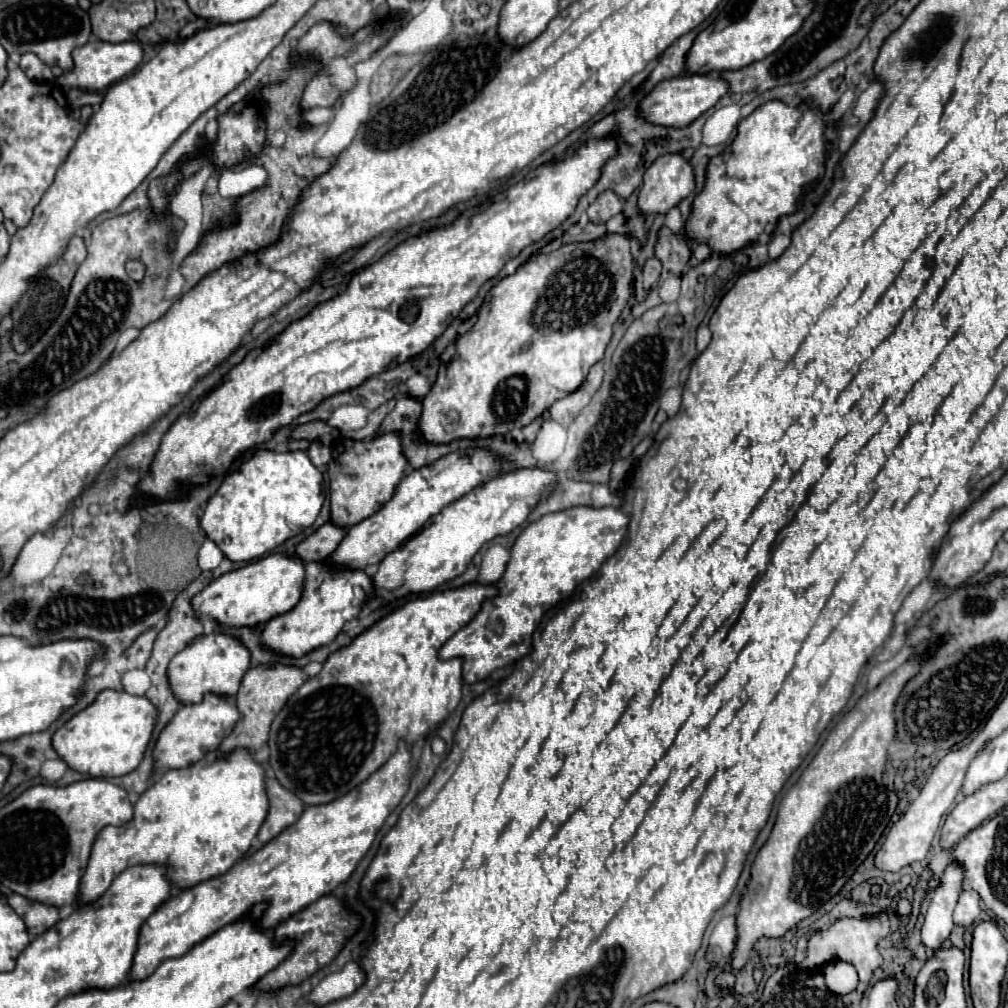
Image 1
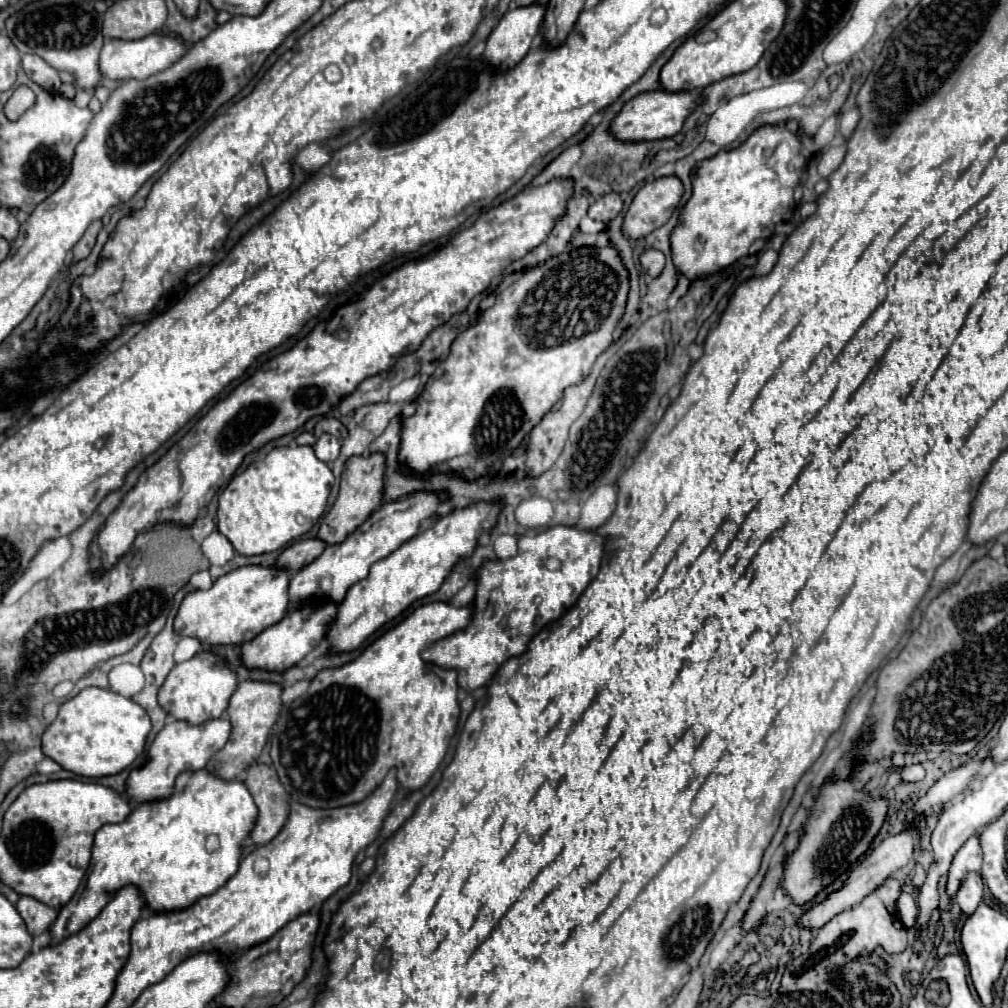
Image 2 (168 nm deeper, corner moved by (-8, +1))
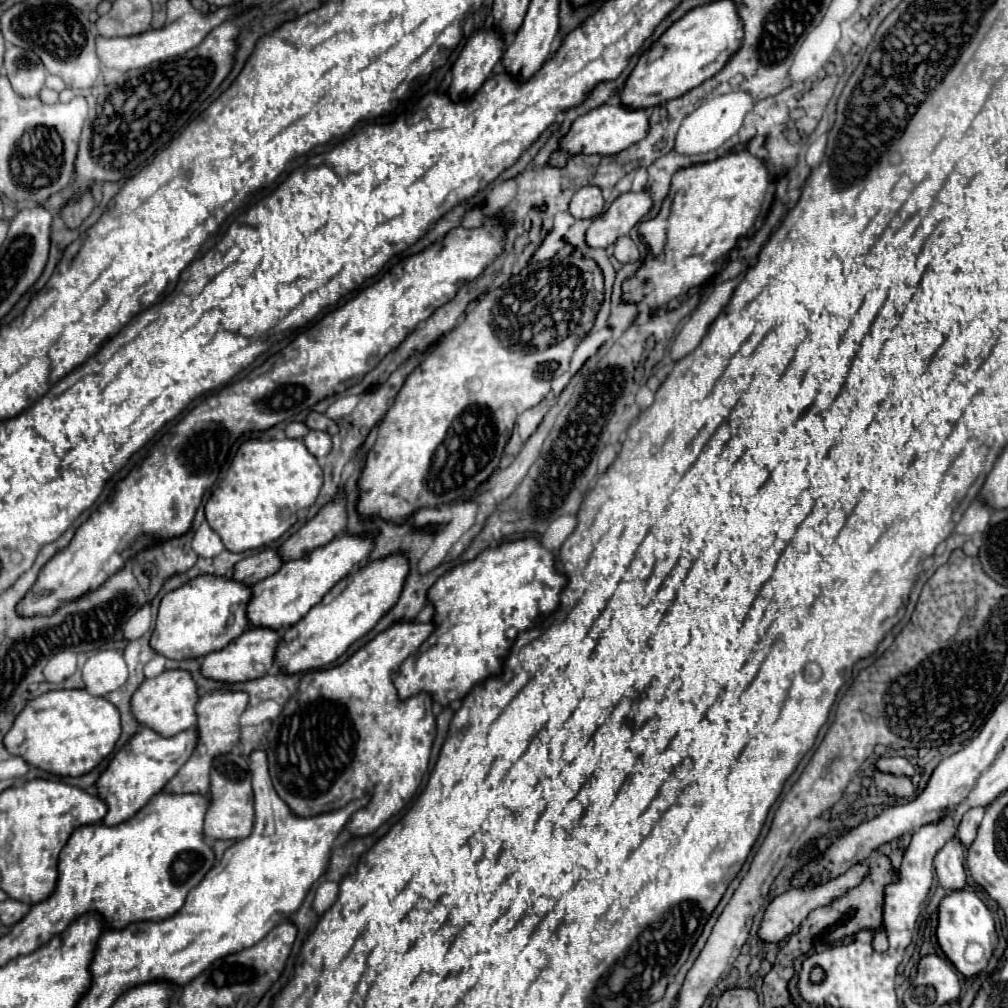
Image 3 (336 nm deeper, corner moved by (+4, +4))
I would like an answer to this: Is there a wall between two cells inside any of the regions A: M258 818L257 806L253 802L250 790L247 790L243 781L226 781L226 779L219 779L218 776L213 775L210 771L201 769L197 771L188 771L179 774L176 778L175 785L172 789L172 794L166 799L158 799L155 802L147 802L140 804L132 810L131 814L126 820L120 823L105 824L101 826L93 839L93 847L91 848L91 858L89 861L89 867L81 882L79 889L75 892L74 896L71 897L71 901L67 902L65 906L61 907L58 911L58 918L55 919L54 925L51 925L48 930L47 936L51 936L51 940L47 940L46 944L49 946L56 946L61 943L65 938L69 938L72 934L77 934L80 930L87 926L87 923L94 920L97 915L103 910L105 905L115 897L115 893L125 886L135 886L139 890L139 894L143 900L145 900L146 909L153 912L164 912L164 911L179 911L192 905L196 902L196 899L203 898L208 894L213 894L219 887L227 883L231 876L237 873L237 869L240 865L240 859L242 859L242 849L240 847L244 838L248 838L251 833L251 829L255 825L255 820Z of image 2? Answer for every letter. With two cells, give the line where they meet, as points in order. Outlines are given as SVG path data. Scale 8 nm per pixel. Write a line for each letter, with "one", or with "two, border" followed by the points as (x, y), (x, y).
A: one

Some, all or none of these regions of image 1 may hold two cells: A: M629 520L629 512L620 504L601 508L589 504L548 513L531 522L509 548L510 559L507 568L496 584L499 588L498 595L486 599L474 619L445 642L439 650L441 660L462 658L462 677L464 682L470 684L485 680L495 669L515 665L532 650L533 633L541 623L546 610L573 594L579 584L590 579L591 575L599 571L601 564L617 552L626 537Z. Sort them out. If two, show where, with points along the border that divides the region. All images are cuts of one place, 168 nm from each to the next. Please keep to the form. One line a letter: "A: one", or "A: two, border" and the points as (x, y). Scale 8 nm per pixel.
A: one

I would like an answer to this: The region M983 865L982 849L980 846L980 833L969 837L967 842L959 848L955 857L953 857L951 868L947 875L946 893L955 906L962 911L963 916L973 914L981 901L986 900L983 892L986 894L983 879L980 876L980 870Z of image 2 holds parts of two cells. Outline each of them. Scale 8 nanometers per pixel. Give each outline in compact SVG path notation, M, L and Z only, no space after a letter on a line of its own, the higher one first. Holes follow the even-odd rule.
M980 833L969 837L967 842L959 848L955 857L953 857L951 868L947 875L946 893L953 901L959 886L963 883L967 873L980 873L983 865L982 849L980 846Z
M967 873L963 883L959 886L959 890L957 890L957 894L955 894L953 902L955 906L960 908L963 916L970 915L975 912L981 901L986 900L983 892L986 894L980 873Z

